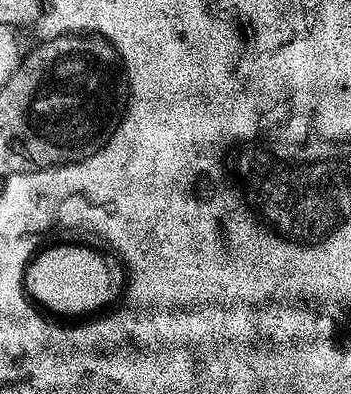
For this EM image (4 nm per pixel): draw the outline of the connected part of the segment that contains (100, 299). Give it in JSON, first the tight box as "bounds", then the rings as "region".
{"bounds":[23,246,113,316],"region":[[[53,246],[50,250],[44,250],[33,255],[23,275],[25,293],[38,307],[44,308],[50,315],[89,316],[110,305],[108,302],[113,298],[113,270],[99,251],[89,246]]]}

